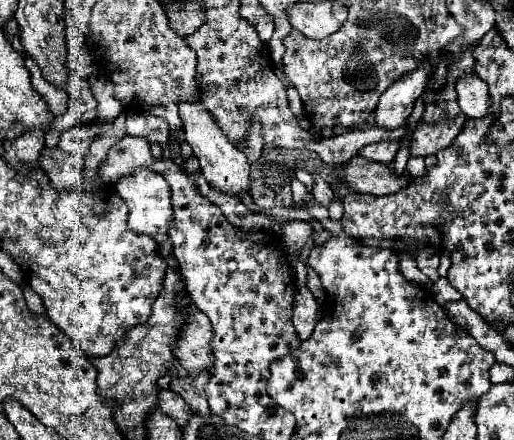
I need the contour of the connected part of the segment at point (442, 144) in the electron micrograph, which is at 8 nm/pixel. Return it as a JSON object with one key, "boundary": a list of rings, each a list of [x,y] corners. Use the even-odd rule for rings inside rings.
{"boundary":[[[462,113],[462,115],[456,115],[454,119],[448,119],[448,121],[436,123],[436,125],[418,123],[412,145],[410,145],[410,153],[426,157],[440,149],[450,147],[452,141],[458,137],[458,133],[464,129],[466,121],[468,121],[468,117]]]}

